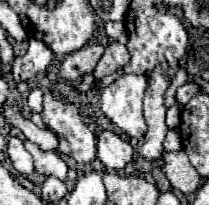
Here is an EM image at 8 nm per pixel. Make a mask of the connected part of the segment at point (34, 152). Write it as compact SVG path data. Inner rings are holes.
M24 141L28 153L34 157L34 165L36 165L36 171L40 175L52 175L52 177L58 177L62 181L66 181L66 163L58 157L58 153L42 153L34 143L28 143Z

